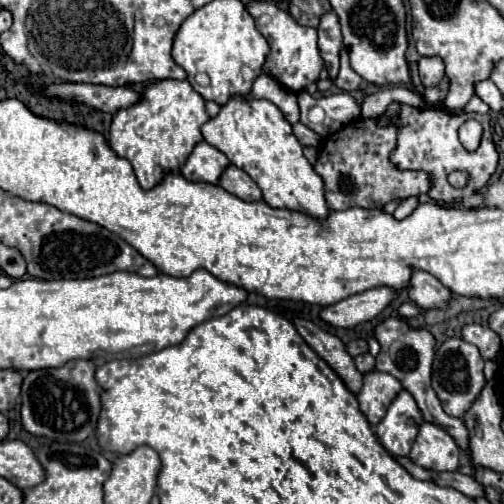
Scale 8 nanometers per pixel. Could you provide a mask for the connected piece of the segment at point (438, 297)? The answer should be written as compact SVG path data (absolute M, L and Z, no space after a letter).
M415 270L411 274L407 294L417 306L425 310L427 308L445 308L451 298L451 292L435 276L423 270Z

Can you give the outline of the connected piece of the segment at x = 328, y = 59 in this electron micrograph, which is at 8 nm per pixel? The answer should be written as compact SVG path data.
M325 12L321 16L321 22L317 26L319 32L319 50L325 60L325 68L329 70L329 76L335 78L339 72L339 48L343 46L341 38L341 24L335 12Z

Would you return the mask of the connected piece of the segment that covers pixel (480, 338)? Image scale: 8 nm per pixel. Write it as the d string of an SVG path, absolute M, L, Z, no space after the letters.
M479 324L465 326L463 328L463 340L477 346L485 360L493 360L495 354L499 352L499 348L501 348L499 334L493 332L491 328L485 328L485 326L479 326Z

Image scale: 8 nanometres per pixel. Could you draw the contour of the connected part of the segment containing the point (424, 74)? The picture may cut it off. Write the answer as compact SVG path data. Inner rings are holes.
M431 56L419 58L419 78L423 82L423 86L435 86L441 82L441 78L445 76L445 64L439 56Z

